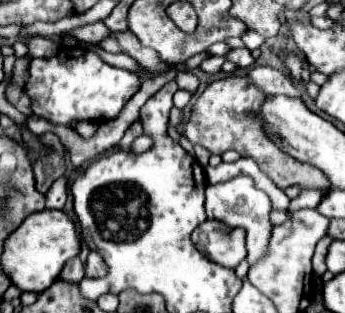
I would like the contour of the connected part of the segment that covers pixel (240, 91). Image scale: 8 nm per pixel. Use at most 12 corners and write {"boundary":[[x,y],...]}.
{"boundary":[[246,77],[214,81],[183,135],[210,153],[258,167],[292,165],[246,117],[266,93]]}

